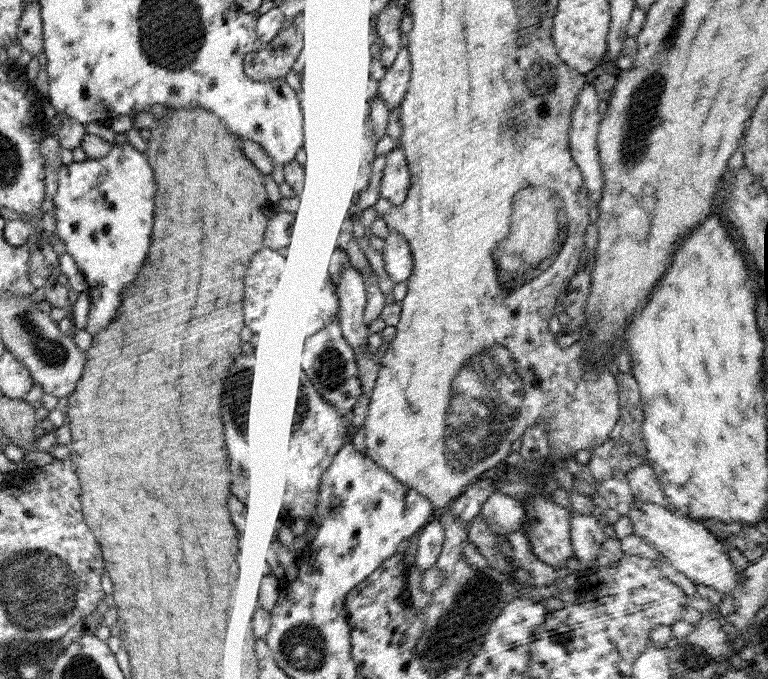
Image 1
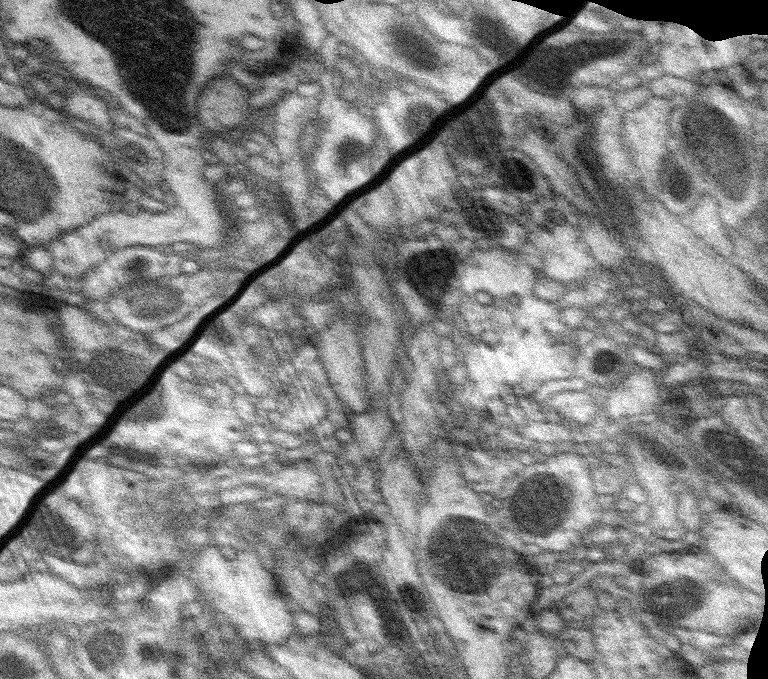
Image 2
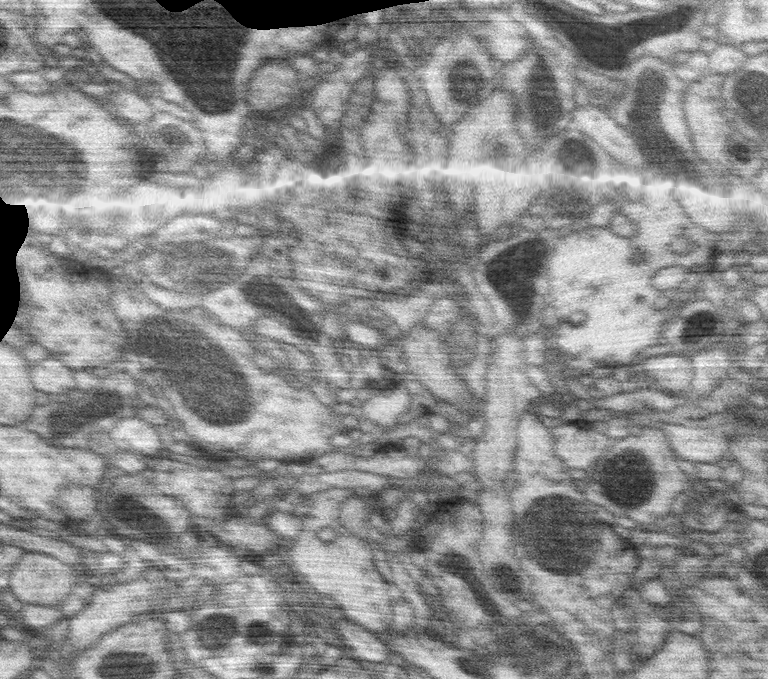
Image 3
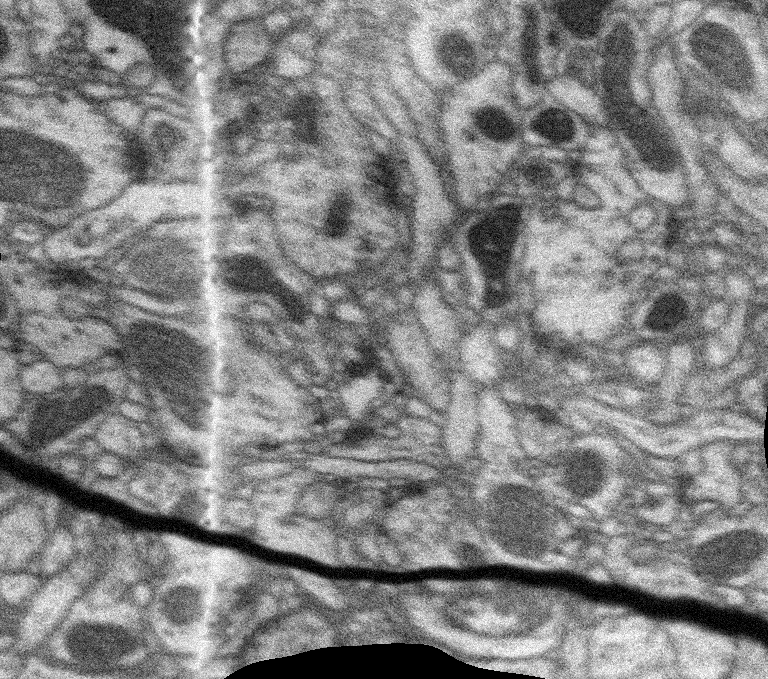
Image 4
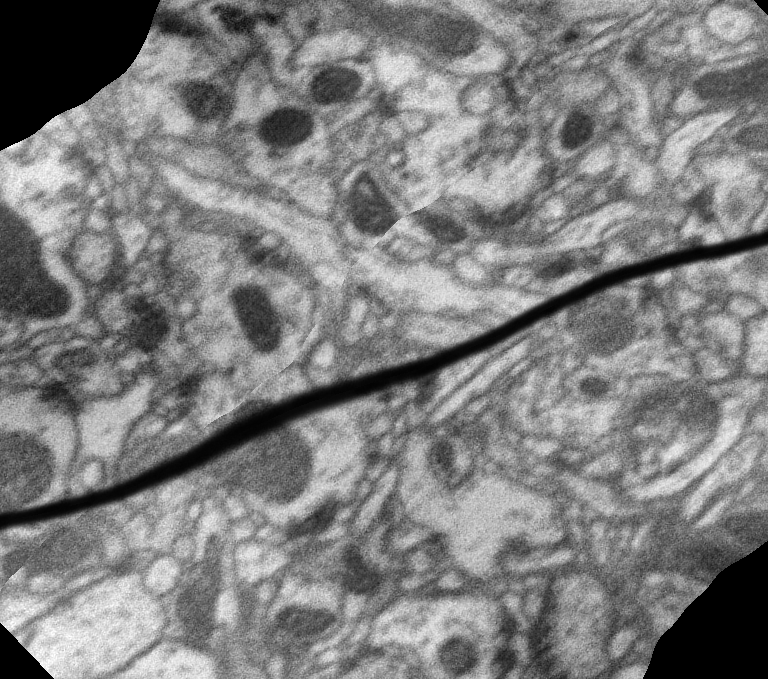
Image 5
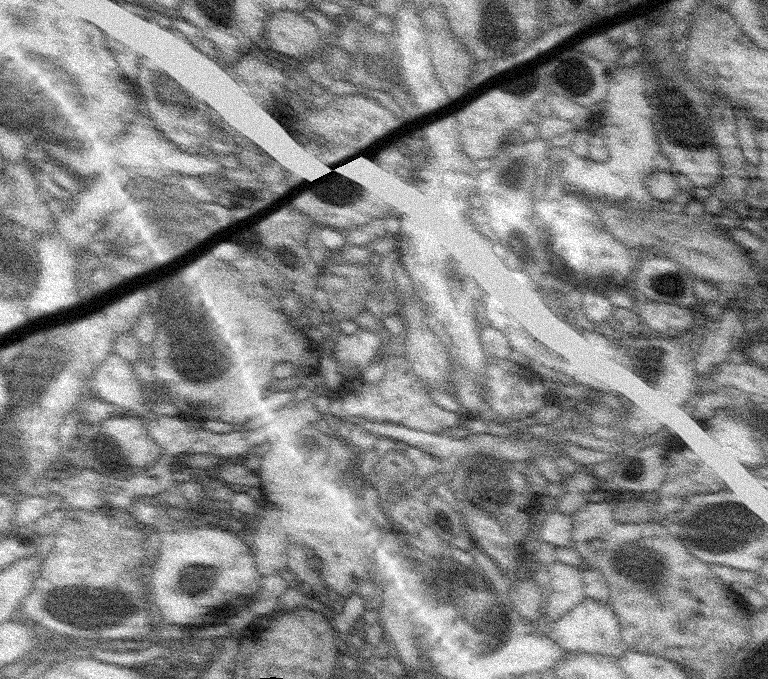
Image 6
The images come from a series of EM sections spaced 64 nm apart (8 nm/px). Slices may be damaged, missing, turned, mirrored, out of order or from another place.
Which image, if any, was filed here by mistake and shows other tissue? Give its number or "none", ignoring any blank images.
1

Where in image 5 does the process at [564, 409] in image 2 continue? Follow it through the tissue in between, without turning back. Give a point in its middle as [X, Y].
[596, 160]

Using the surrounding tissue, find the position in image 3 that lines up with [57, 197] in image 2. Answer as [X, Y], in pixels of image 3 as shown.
[85, 177]

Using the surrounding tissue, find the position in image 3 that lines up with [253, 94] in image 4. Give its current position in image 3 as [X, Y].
[277, 133]

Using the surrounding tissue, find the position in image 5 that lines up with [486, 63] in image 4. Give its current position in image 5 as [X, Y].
[235, 91]

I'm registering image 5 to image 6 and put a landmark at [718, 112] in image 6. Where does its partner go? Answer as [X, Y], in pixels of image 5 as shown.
[466, 4]

